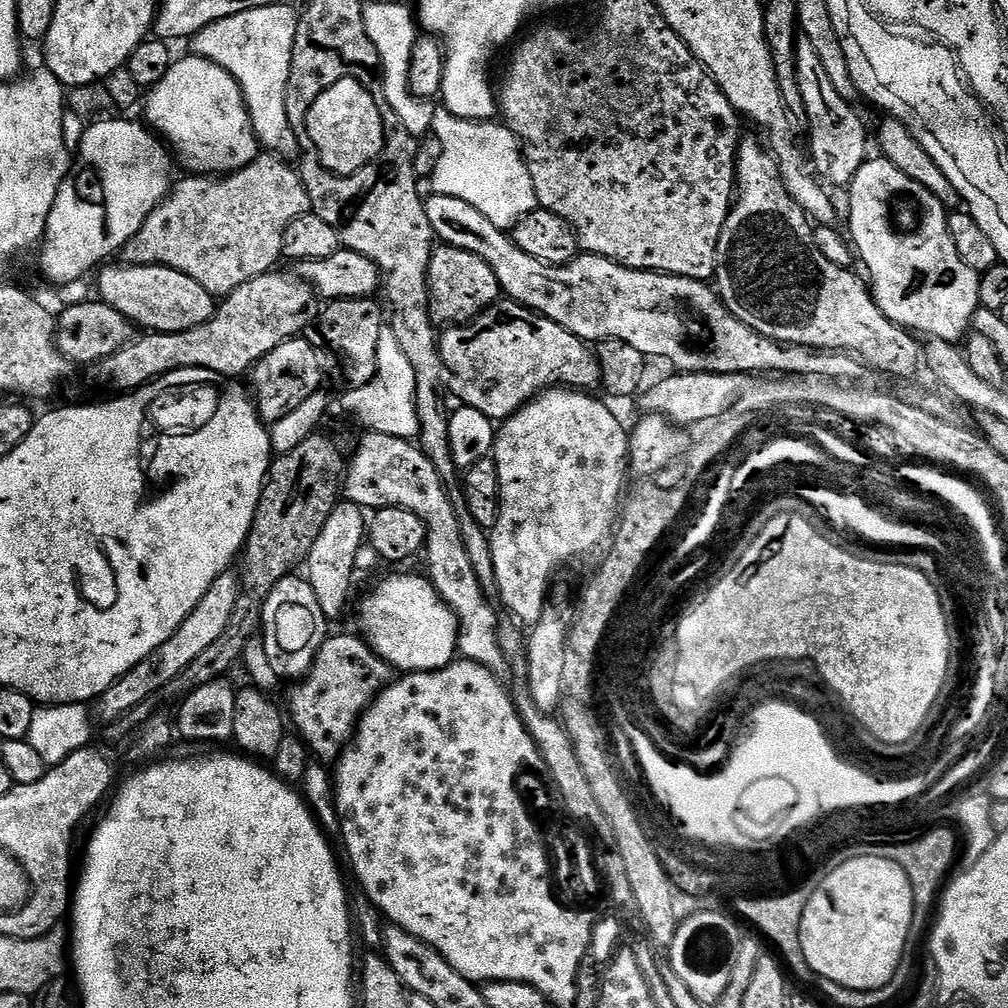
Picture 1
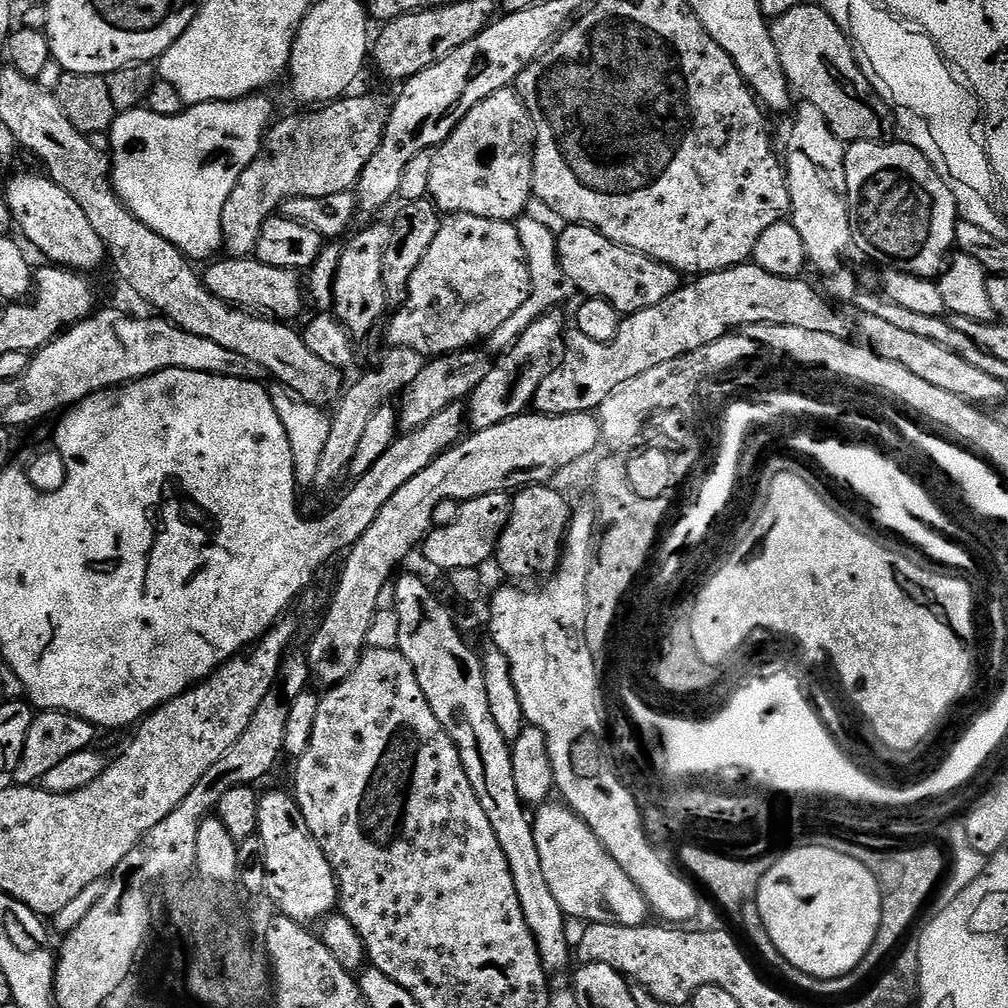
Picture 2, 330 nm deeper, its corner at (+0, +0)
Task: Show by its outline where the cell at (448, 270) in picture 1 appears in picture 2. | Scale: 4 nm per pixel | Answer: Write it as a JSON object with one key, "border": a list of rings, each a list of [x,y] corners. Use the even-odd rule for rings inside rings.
{"border":[[[449,213],[441,219],[438,234],[435,235],[434,242],[430,244],[429,250],[426,255],[419,262],[418,267],[411,275],[410,282],[408,283],[408,291],[405,292],[403,302],[400,309],[392,318],[388,326],[388,344],[391,347],[406,346],[408,349],[418,350],[426,358],[435,358],[438,356],[448,355],[454,352],[460,352],[464,348],[475,347],[480,342],[488,339],[489,336],[502,326],[503,322],[526,302],[526,298],[532,293],[532,279],[529,276],[528,259],[526,258],[525,251],[521,244],[521,239],[518,238],[516,226],[511,221],[478,218],[477,215],[458,214],[454,215]]]}

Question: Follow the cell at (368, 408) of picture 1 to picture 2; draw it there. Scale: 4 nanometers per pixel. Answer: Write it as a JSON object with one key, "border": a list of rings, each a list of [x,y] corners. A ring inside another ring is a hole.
{"border":[[[527,214],[518,217],[514,221],[514,225],[528,259],[532,293],[526,298],[526,302],[523,302],[522,306],[486,340],[486,346],[489,348],[487,351],[492,354],[506,351],[518,338],[518,334],[522,334],[522,330],[526,330],[526,326],[530,326],[530,322],[534,322],[543,312],[559,309],[563,300],[568,300],[574,296],[572,284],[566,278],[566,274],[556,257],[557,233],[546,230],[546,226],[541,226],[536,219],[530,218]]]}

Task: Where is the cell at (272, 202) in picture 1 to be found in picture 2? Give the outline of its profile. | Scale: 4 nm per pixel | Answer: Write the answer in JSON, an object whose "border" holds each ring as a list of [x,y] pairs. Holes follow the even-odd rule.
{"border":[[[348,94],[339,100],[325,103],[315,110],[304,110],[308,112],[302,113],[301,116],[288,116],[285,120],[277,119],[267,129],[264,143],[259,154],[256,155],[255,162],[245,170],[242,178],[238,178],[222,210],[223,247],[226,252],[228,248],[229,257],[251,257],[255,253],[258,234],[262,230],[264,221],[269,220],[290,197],[322,198],[355,189],[366,162],[374,158],[374,150],[378,150],[382,142],[384,128],[388,125],[390,108],[376,96],[352,95]]]}

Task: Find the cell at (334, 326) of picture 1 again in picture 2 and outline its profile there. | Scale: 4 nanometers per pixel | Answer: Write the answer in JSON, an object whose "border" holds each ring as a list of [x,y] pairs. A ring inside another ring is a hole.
{"border":[[[387,223],[372,224],[364,228],[352,241],[343,245],[336,277],[330,297],[334,315],[353,337],[364,336],[380,320],[384,307],[390,304],[388,292],[382,282],[382,258],[390,242],[390,227]]]}

